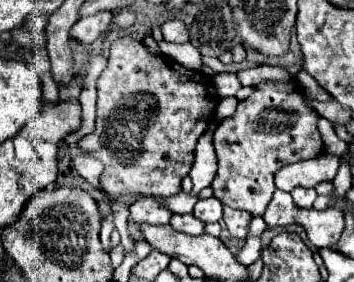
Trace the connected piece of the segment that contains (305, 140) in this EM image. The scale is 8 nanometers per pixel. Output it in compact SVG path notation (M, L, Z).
M252 97L244 99L238 103L238 109L232 117L222 119L220 125L214 131L214 149L216 149L216 157L218 157L218 173L212 181L212 189L214 189L214 197L222 199L224 205L232 207L232 209L242 209L248 211L252 215L262 215L264 207L270 203L272 199L272 191L274 187L274 173L278 169L282 169L284 165L292 165L310 157L318 157L318 153L322 151L322 139L320 133L316 129L316 111L300 99L300 105L294 107L296 103L288 103L282 101L282 105L274 105L272 101L256 101Z

